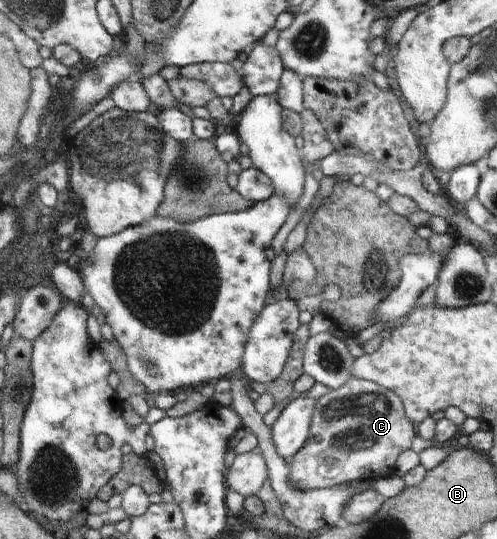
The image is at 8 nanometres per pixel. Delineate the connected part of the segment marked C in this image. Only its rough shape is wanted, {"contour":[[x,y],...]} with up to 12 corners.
{"contour":[[354,377],[317,398],[299,489],[387,477],[415,425]]}

